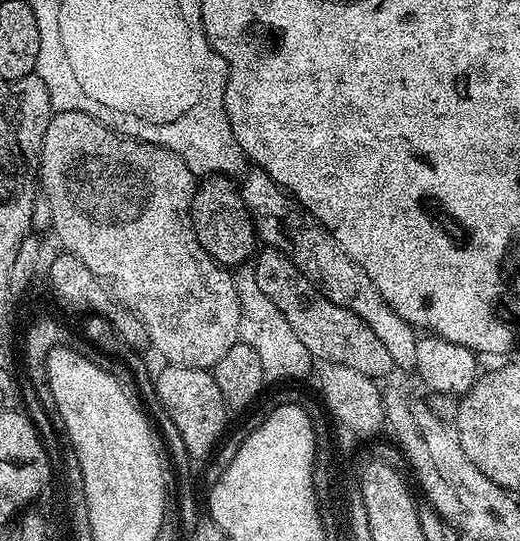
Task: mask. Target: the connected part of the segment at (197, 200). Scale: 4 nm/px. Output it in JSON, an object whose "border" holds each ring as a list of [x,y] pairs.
{"border":[[[225,175],[200,178],[199,184],[193,190],[189,218],[193,220],[193,230],[207,255],[216,259],[218,265],[240,267],[254,256],[259,238],[238,186],[229,181],[232,180]]]}

